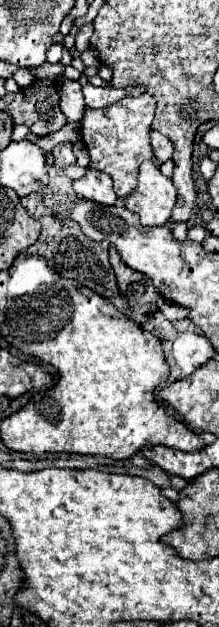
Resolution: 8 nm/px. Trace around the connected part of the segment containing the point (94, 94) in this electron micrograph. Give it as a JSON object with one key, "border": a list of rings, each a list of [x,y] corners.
{"border":[[[84,85],[84,97],[86,97],[86,107],[106,107],[112,105],[114,101],[120,101],[122,97],[137,97],[145,92],[143,86],[128,87],[126,89],[116,89],[114,87],[94,87],[94,85]]]}

